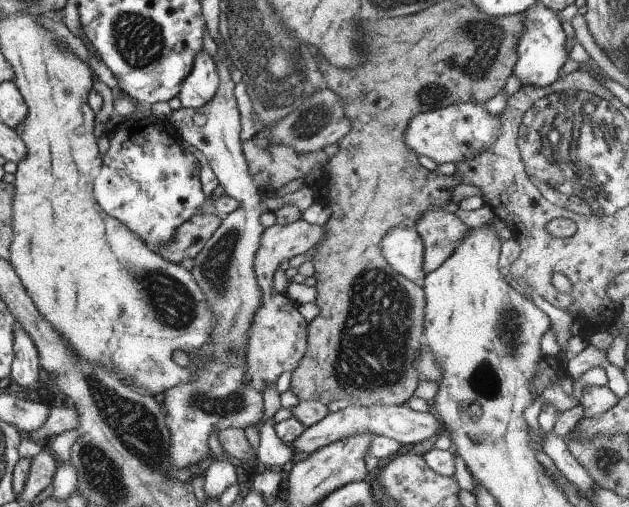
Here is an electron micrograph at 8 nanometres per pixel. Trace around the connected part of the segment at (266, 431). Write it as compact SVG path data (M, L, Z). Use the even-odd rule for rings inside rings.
M268 418L261 423L257 422L259 443L257 443L257 453L255 454L256 465L262 463L265 467L283 467L289 463L293 457L293 447L285 445L275 435L272 418Z

